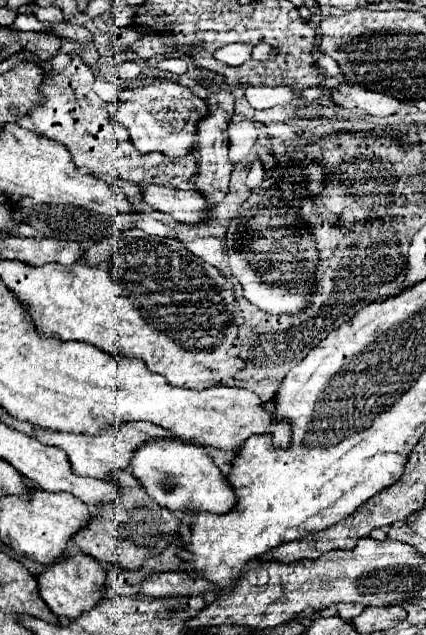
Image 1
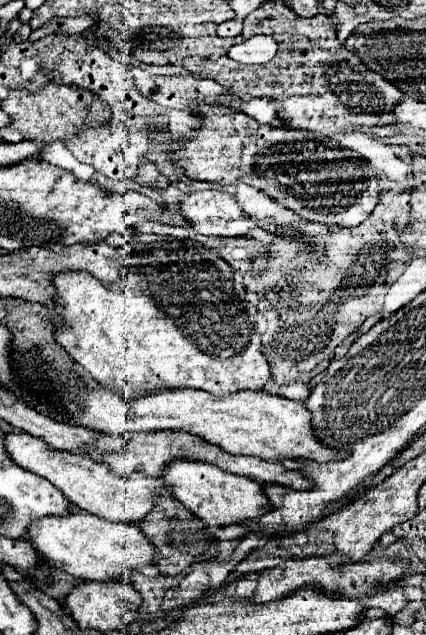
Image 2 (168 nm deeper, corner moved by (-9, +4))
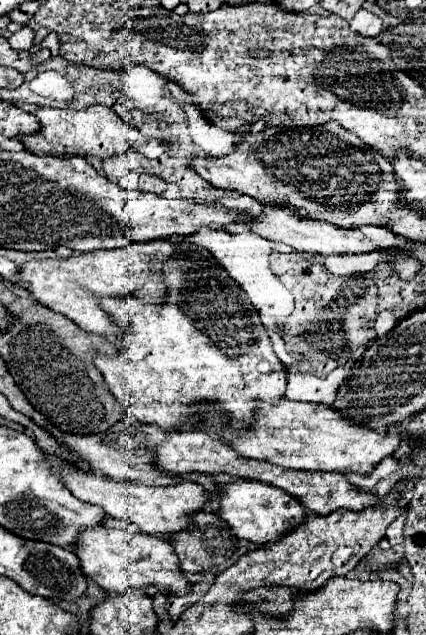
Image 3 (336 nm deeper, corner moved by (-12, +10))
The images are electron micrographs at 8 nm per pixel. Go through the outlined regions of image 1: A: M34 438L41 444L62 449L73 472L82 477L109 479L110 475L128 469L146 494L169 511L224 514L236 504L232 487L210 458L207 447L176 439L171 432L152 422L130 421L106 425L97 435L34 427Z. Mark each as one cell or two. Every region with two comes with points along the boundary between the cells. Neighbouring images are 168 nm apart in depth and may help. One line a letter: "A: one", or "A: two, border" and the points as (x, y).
A: two, border (172, 437), (150, 438), (143, 442), (131, 454), (127, 468)

